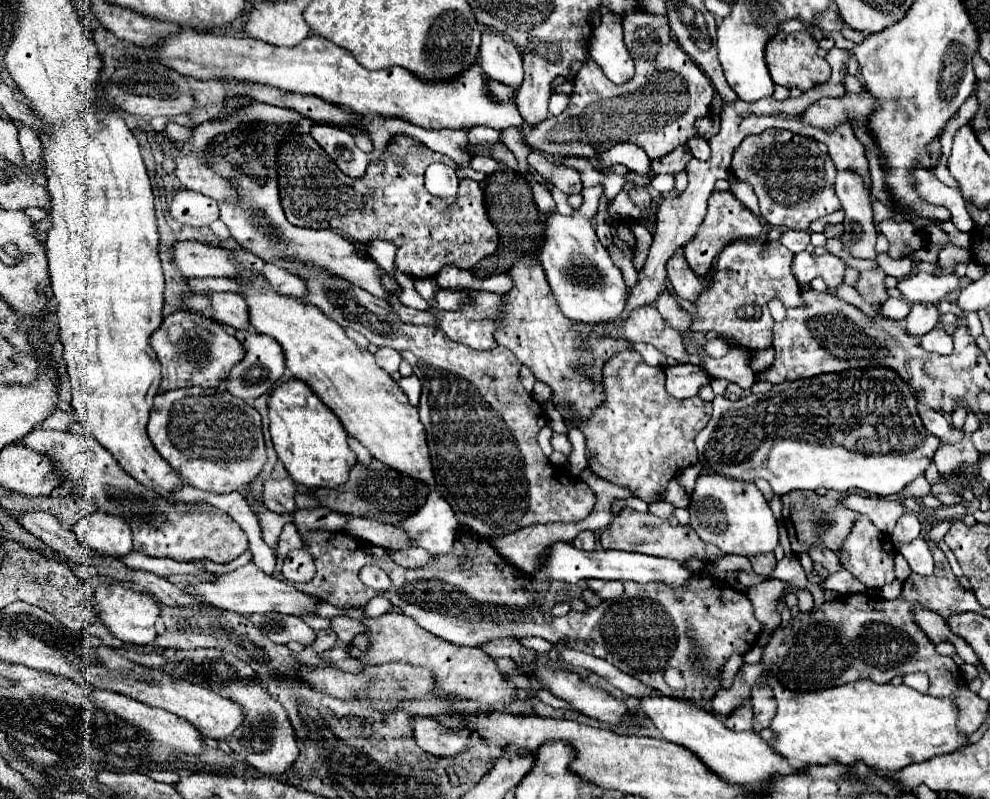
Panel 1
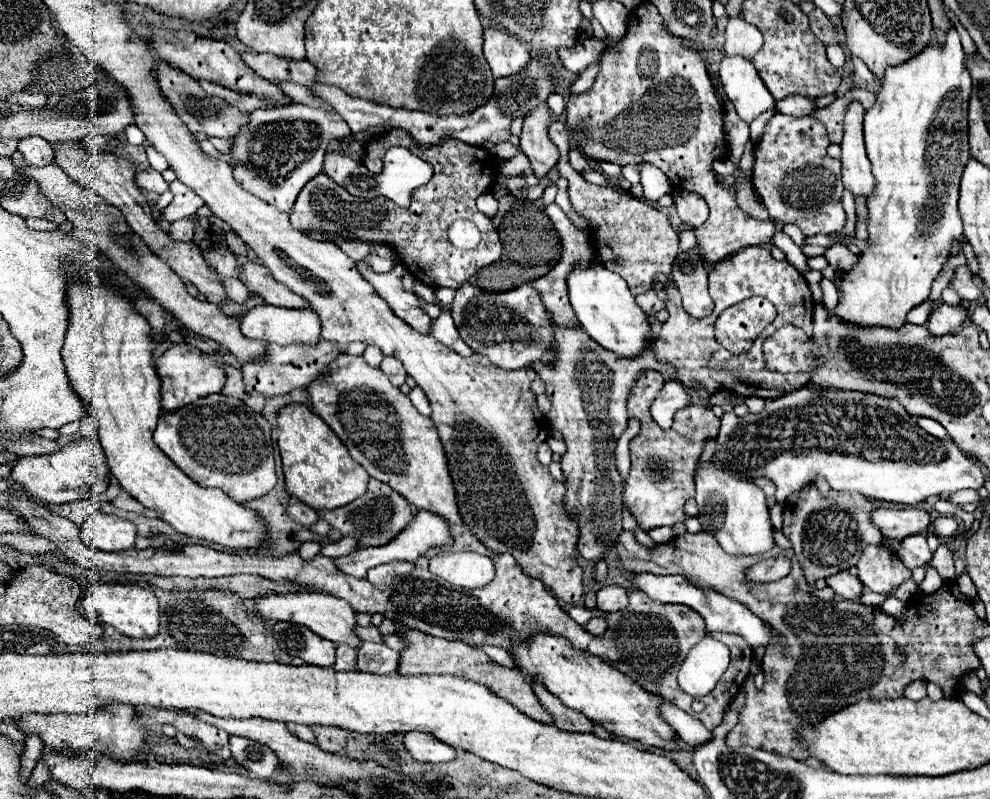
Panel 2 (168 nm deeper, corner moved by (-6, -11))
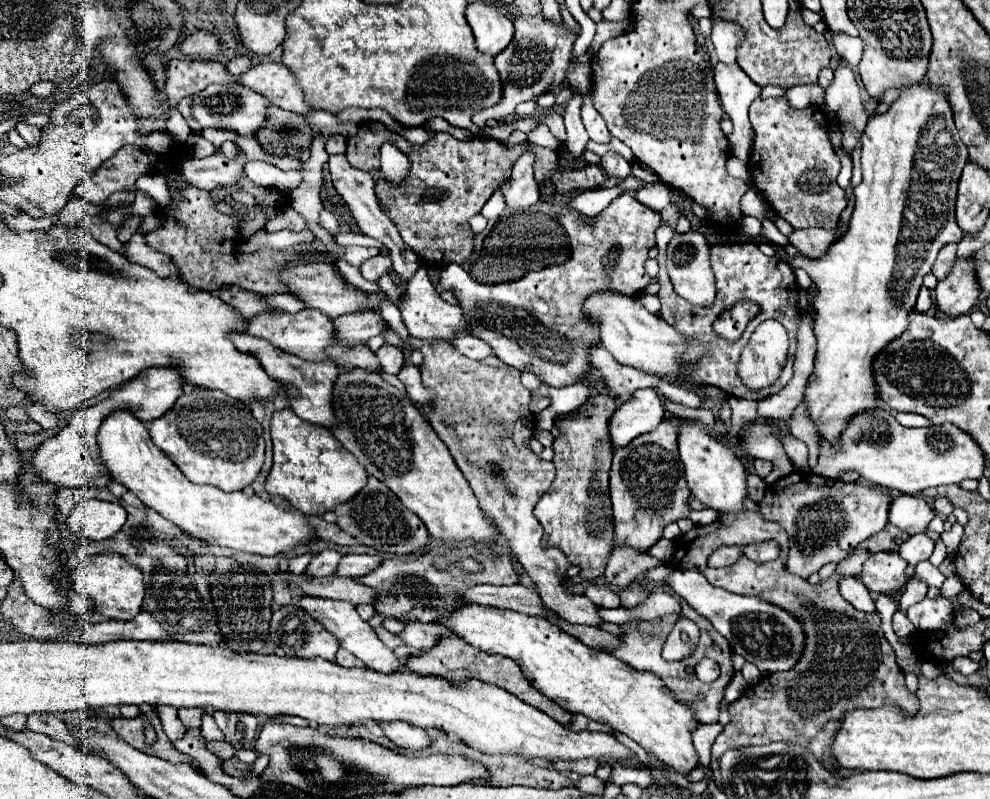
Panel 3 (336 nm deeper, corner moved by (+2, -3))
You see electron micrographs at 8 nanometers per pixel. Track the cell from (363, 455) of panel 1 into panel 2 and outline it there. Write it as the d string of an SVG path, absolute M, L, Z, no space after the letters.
M370 479L368 491L360 499L344 505L344 507L332 509L332 511L318 511L318 515L322 519L326 519L342 535L354 537L362 547L380 547L380 545L390 543L412 521L414 513L404 497L400 497L388 485L384 485L376 479Z

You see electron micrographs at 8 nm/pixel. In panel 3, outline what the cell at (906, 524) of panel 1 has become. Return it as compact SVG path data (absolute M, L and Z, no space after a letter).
M916 533L916 535L912 535L908 541L904 541L900 545L898 553L910 565L916 565L916 563L920 563L924 559L930 559L932 551L934 551L934 541L926 533Z

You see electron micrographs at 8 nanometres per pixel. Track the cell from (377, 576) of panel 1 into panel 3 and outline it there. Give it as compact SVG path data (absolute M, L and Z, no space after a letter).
M348 555L340 561L336 575L338 577L362 577L368 575L372 569L382 565L380 555Z

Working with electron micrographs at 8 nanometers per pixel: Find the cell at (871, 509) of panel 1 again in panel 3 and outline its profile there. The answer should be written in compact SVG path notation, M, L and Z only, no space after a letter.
M900 495L892 499L888 521L904 529L908 535L914 535L914 533L924 533L934 515L936 513L928 505L928 501L924 501L922 497Z

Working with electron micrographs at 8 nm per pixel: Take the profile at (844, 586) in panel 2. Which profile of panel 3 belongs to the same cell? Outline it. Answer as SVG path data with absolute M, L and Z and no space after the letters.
M840 577L838 579L838 589L840 593L858 609L858 611L866 611L872 613L874 601L870 597L870 591L864 587L864 583L858 577Z

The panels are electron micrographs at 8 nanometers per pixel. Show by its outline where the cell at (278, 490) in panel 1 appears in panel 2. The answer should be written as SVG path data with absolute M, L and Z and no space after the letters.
M294 503L294 505L290 505L288 507L288 515L294 519L294 521L298 521L298 523L302 523L302 525L306 525L308 529L318 521L318 513L314 511L314 509L310 509L308 505L304 505L304 503Z

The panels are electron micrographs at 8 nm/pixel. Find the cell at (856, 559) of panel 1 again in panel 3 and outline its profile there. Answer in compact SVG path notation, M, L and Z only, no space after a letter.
M894 551L874 553L866 559L860 579L872 593L892 593L906 583L906 561Z

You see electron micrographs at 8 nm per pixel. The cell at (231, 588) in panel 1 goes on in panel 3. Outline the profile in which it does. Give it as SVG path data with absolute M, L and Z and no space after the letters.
M302 595L302 597L296 597L294 601L296 605L300 605L300 609L304 609L312 619L320 621L320 625L324 625L336 639L338 643L354 653L358 659L364 661L366 667L370 669L376 669L380 673L392 673L400 667L400 659L376 637L374 629L360 619L360 615L356 613L354 605L348 603L348 601L336 601L336 599L322 599L322 597L310 597L310 595Z

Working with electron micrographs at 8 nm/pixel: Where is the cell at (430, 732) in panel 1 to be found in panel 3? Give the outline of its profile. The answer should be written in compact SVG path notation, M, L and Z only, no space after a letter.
M392 721L392 723L382 723L380 725L384 729L384 735L394 741L400 749L416 753L416 751L424 751L430 747L432 739L428 737L428 733L416 725L404 723L404 721Z

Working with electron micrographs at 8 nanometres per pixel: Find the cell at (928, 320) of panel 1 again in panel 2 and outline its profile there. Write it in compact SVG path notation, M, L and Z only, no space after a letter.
M942 303L930 315L928 329L932 335L944 335L956 331L968 319L968 309L964 305L946 305Z

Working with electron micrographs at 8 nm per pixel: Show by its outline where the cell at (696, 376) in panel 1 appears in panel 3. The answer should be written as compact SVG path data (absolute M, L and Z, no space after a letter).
M654 387L638 389L632 399L620 403L610 421L610 437L614 447L628 445L634 437L654 431L664 417L664 401Z

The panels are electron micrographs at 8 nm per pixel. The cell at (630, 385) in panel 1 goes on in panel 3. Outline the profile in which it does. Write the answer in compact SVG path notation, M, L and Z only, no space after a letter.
M664 417L658 429L614 451L610 469L614 545L626 543L638 551L648 551L662 537L664 525L688 517L690 489L678 455L678 429L676 423L668 423L668 417Z

